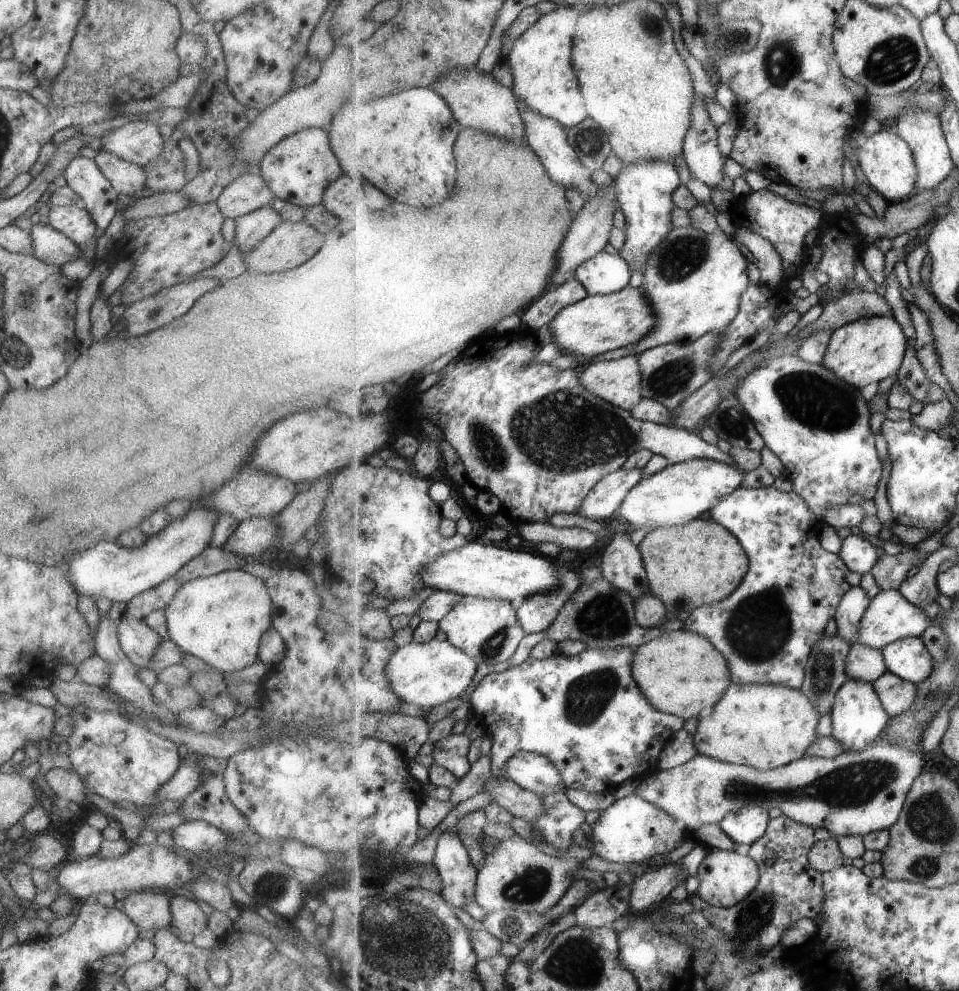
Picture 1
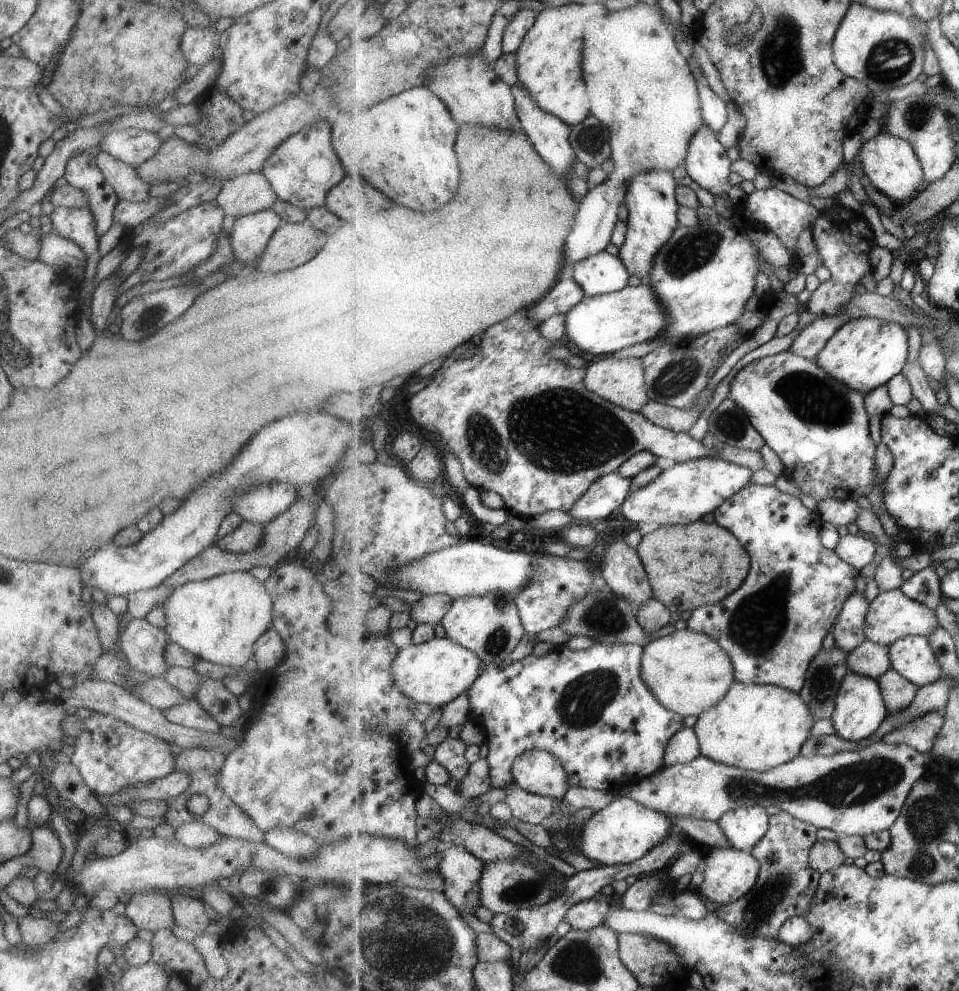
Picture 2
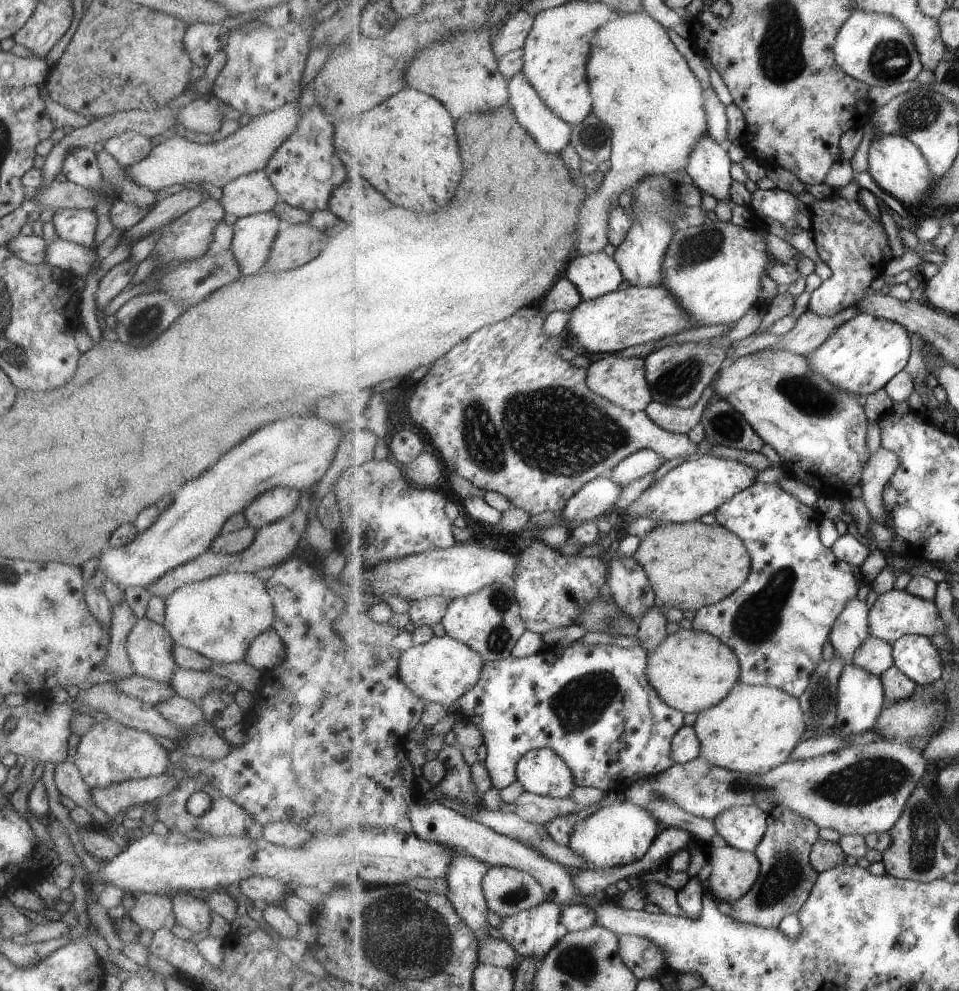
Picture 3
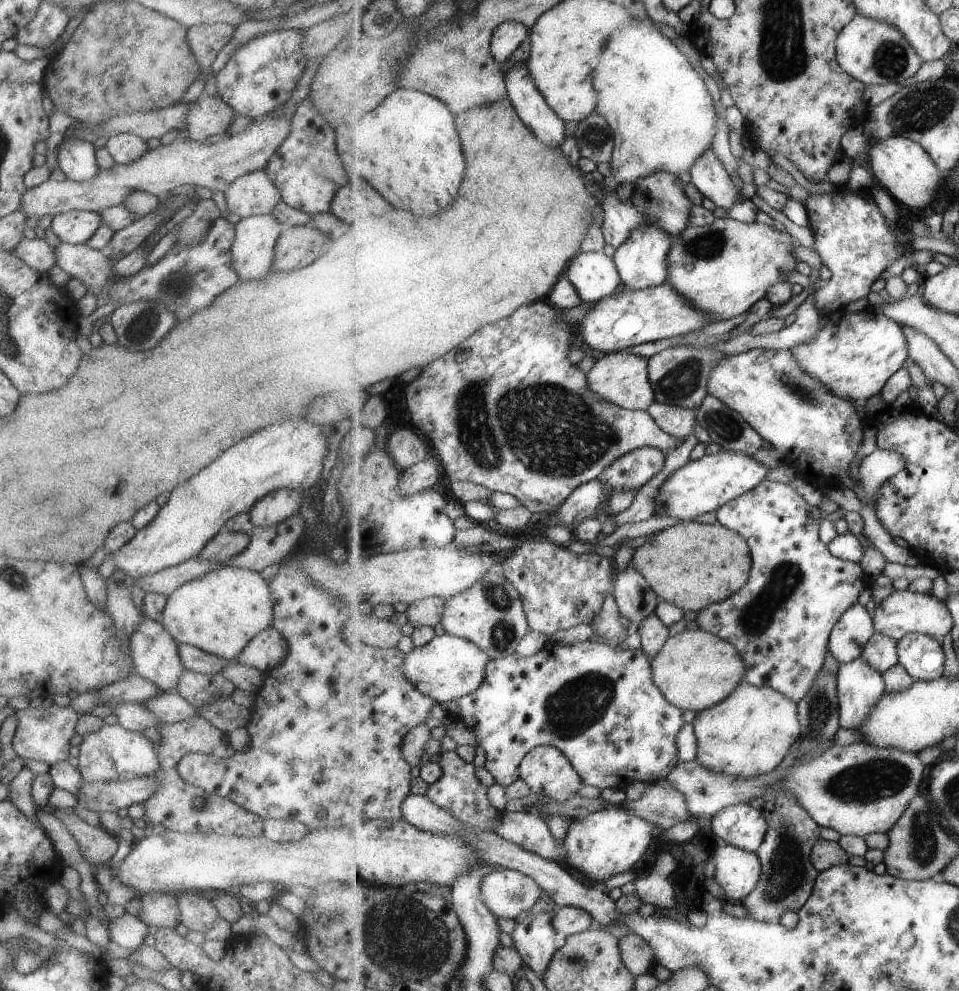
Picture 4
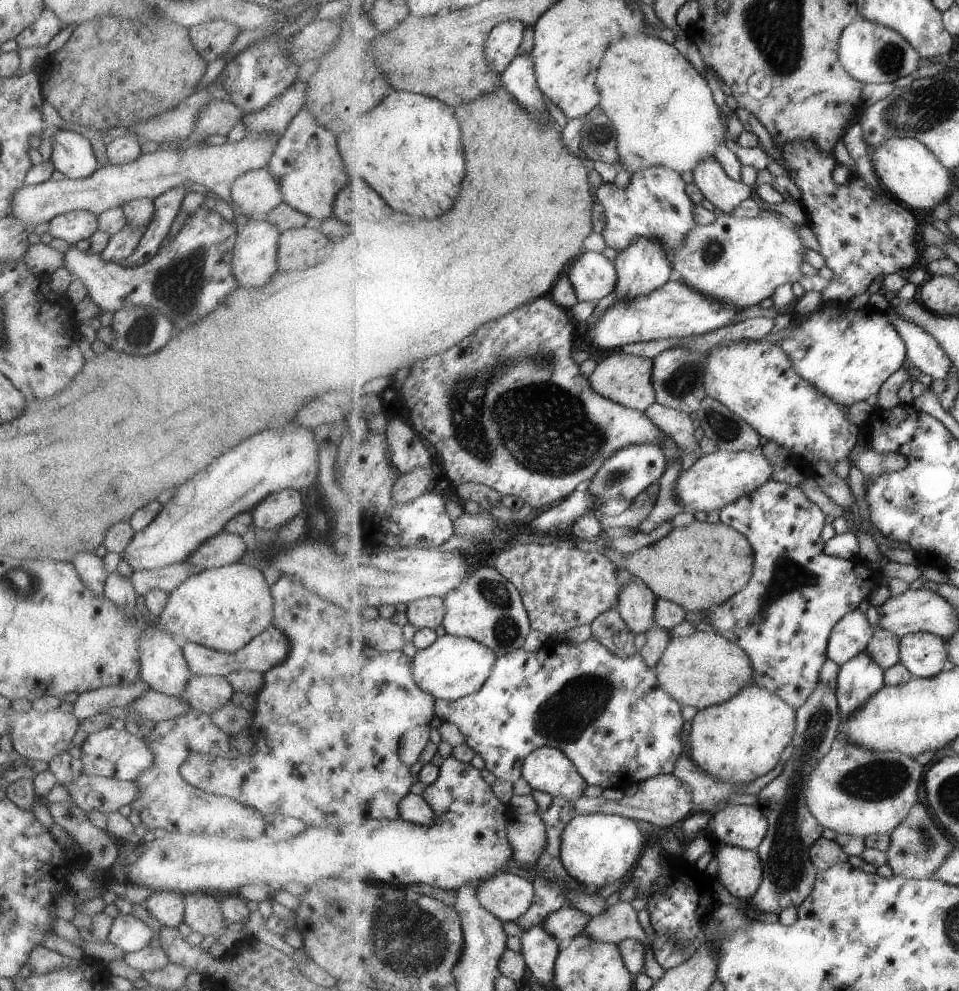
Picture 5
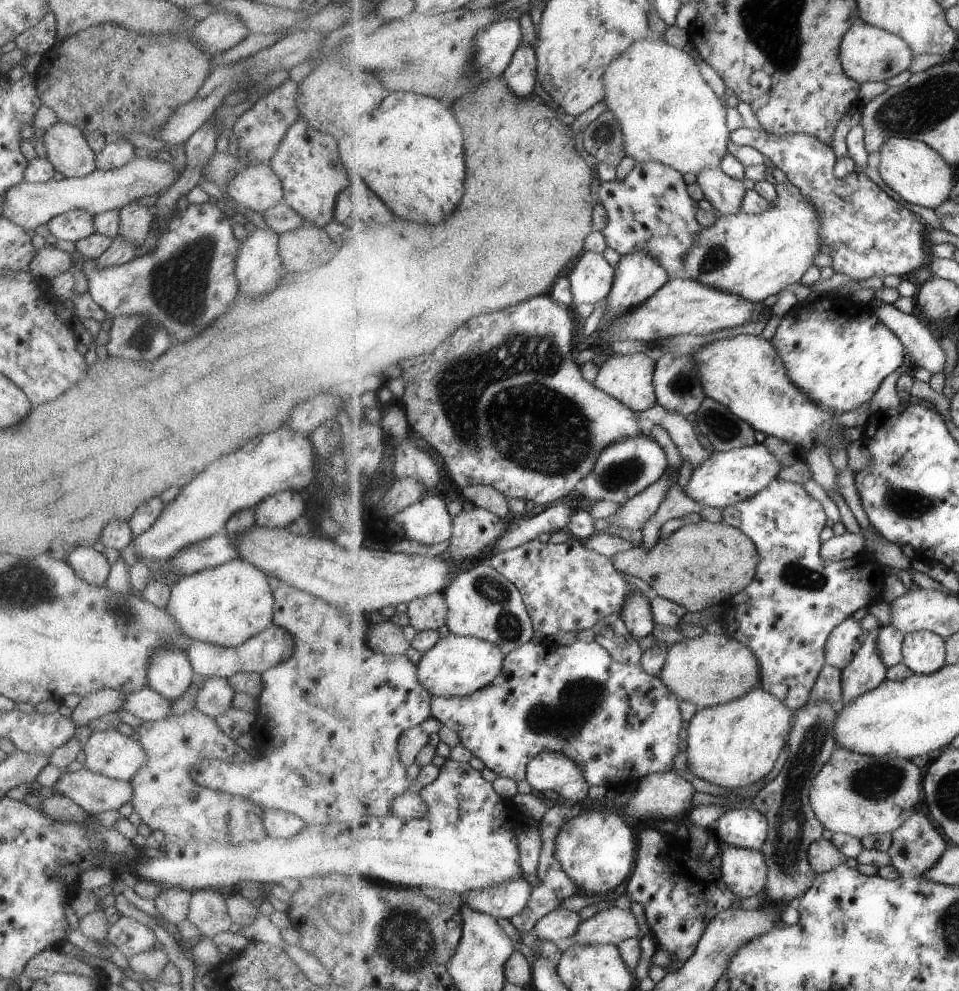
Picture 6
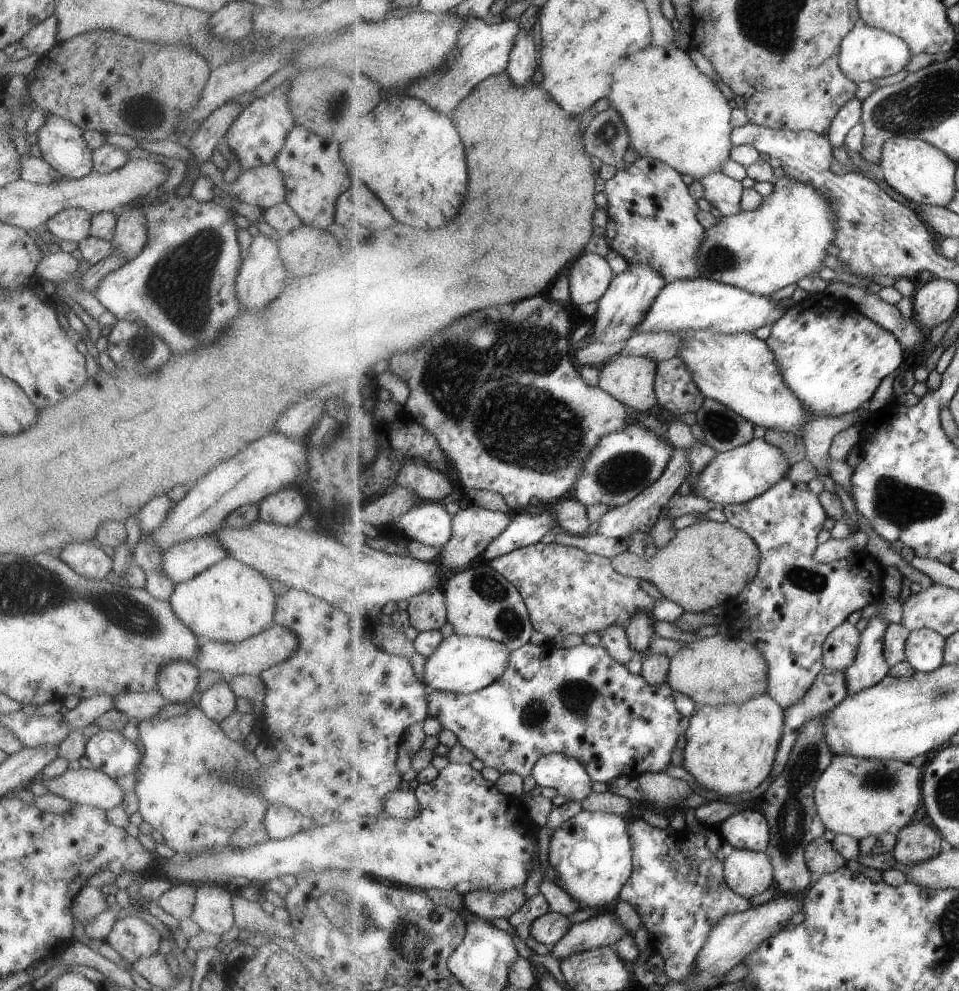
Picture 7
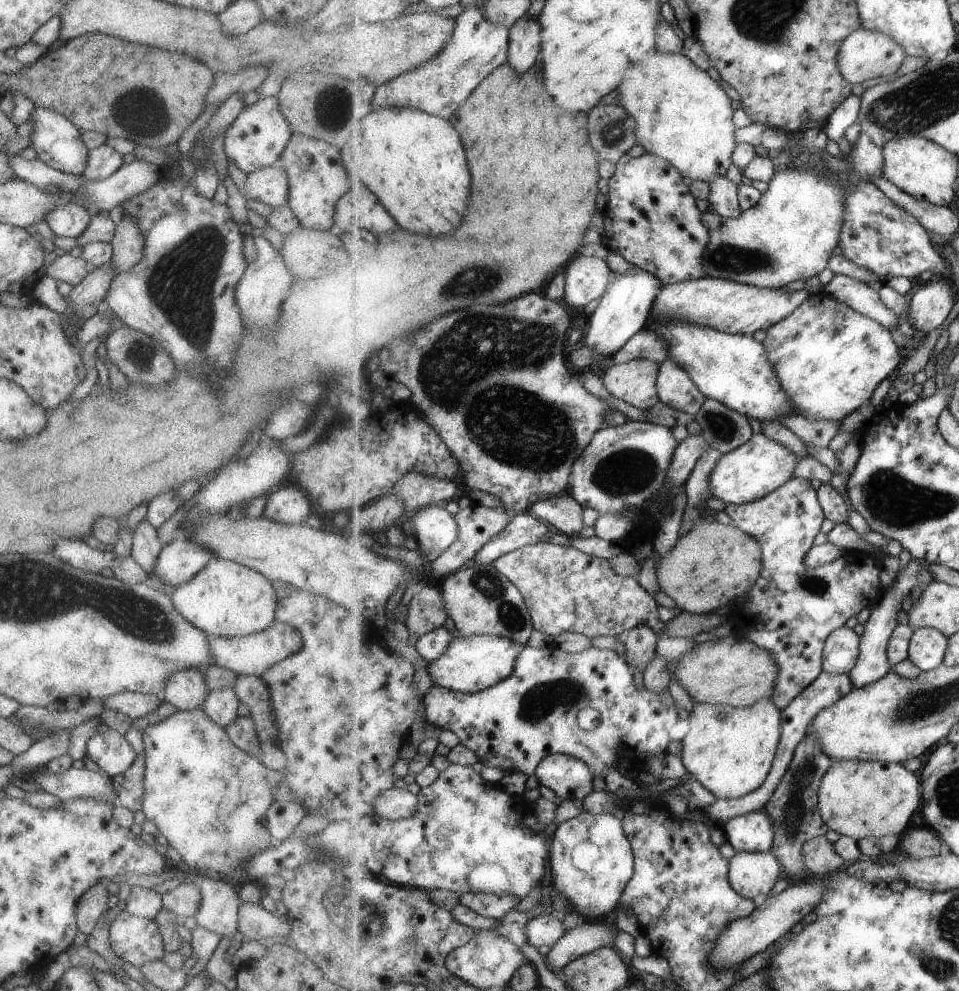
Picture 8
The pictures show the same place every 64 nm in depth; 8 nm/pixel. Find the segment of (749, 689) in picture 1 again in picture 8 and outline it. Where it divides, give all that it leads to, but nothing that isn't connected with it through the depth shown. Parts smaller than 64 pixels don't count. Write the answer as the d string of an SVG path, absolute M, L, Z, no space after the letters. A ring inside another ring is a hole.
M773 700L749 707L696 703L688 716L689 730L682 740L681 758L691 778L718 799L739 799L757 791L770 776L782 740L783 712Z

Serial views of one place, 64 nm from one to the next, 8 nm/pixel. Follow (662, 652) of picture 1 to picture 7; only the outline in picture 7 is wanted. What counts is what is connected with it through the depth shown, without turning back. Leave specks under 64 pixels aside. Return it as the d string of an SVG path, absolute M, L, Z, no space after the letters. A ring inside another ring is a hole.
M722 634L710 638L692 638L670 658L667 683L690 697L696 706L745 703L767 692L768 669L762 653L749 642L729 640Z

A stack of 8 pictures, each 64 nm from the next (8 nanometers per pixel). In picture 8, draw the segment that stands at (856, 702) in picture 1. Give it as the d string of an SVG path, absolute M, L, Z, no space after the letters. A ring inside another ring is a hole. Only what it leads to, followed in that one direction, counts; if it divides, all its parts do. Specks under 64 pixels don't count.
M912 558L904 569L897 572L897 578L895 578L893 586L885 591L884 598L877 605L872 606L872 612L868 621L865 623L864 632L860 636L860 658L855 669L851 670L851 673L848 674L852 679L854 689L861 689L877 683L892 671L894 667L888 658L888 645L894 629L898 626L895 616L901 610L905 596L909 595L909 592L915 586L924 589L925 586L933 581L935 580L931 572L926 568L926 562Z

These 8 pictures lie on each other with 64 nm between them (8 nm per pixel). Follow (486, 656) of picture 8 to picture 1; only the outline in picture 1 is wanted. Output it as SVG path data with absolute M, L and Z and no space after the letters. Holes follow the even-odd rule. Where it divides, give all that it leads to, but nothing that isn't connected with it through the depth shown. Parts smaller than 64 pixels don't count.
M447 638L443 641L433 639L426 643L411 641L405 646L398 647L397 652L387 662L386 668L395 694L403 701L423 708L445 704L471 691L469 684L477 681L479 669L475 658L451 644Z

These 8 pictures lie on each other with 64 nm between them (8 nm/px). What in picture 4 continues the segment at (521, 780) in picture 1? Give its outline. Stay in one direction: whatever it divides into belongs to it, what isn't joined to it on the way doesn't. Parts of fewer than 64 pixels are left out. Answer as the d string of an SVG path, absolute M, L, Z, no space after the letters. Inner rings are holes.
M550 745L531 750L523 758L519 773L533 796L565 801L583 787L582 778L566 755Z

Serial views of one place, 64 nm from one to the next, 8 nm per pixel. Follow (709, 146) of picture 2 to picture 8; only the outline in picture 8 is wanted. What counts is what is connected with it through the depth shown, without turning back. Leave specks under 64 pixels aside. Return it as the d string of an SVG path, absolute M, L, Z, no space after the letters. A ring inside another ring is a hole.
M727 176L716 177L709 181L710 194L708 202L710 208L721 214L724 219L737 217L742 214L740 206L740 186L732 182Z

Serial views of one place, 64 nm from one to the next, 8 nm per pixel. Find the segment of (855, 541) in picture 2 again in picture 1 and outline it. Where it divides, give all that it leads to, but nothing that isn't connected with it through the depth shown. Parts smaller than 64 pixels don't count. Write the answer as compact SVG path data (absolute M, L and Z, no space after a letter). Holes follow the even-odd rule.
M852 533L841 542L839 556L842 556L849 570L860 575L867 574L879 560L881 552L873 546L863 534L853 535Z

